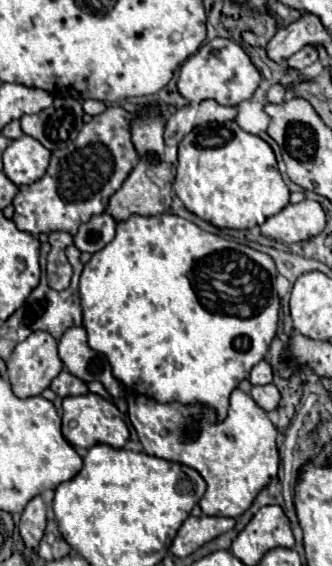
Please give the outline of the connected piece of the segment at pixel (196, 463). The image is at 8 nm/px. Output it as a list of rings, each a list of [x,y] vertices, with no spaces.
[[[234,390],[230,396],[228,416],[222,424],[216,424],[214,410],[180,404],[160,404],[141,394],[131,393],[127,398],[128,416],[134,424],[144,452],[170,462],[178,462],[194,468],[208,484],[200,508],[206,516],[236,518],[246,512],[256,494],[276,476],[280,458],[276,448],[278,430],[270,422],[268,414],[242,390]]]

